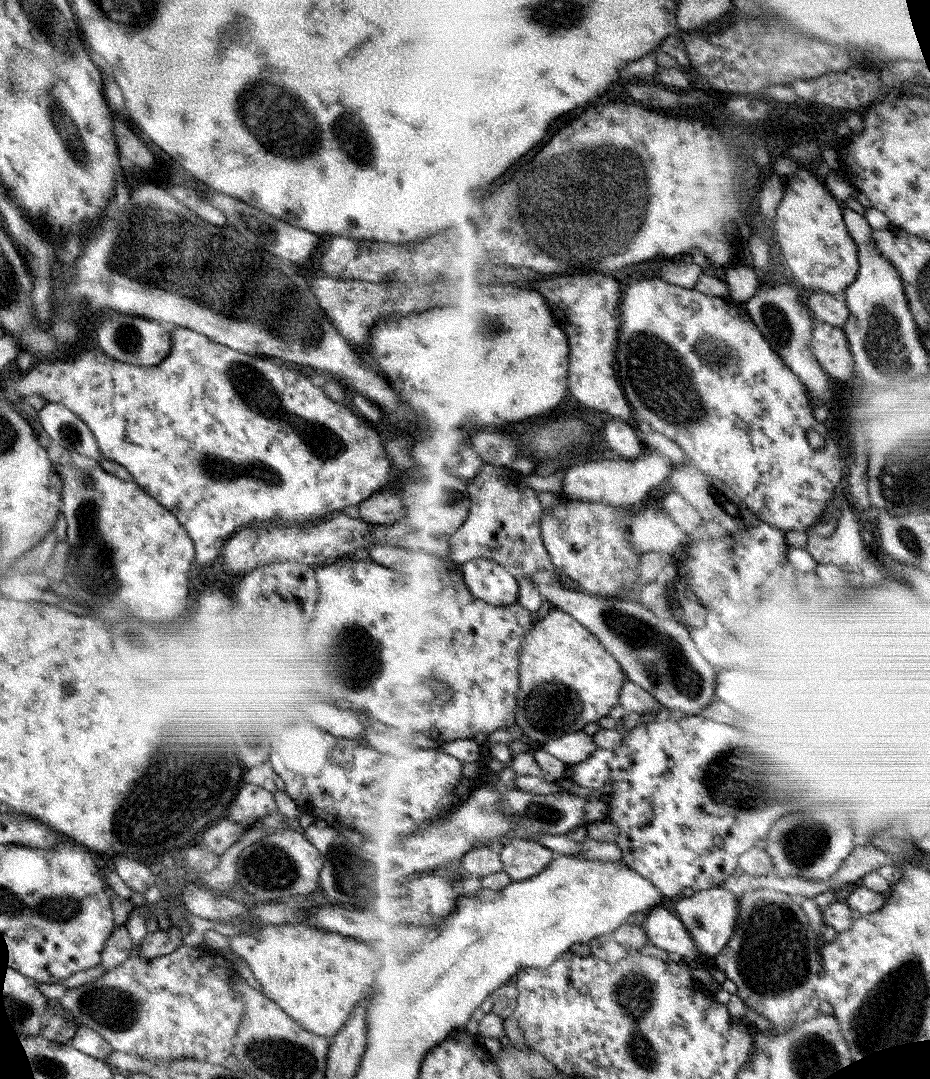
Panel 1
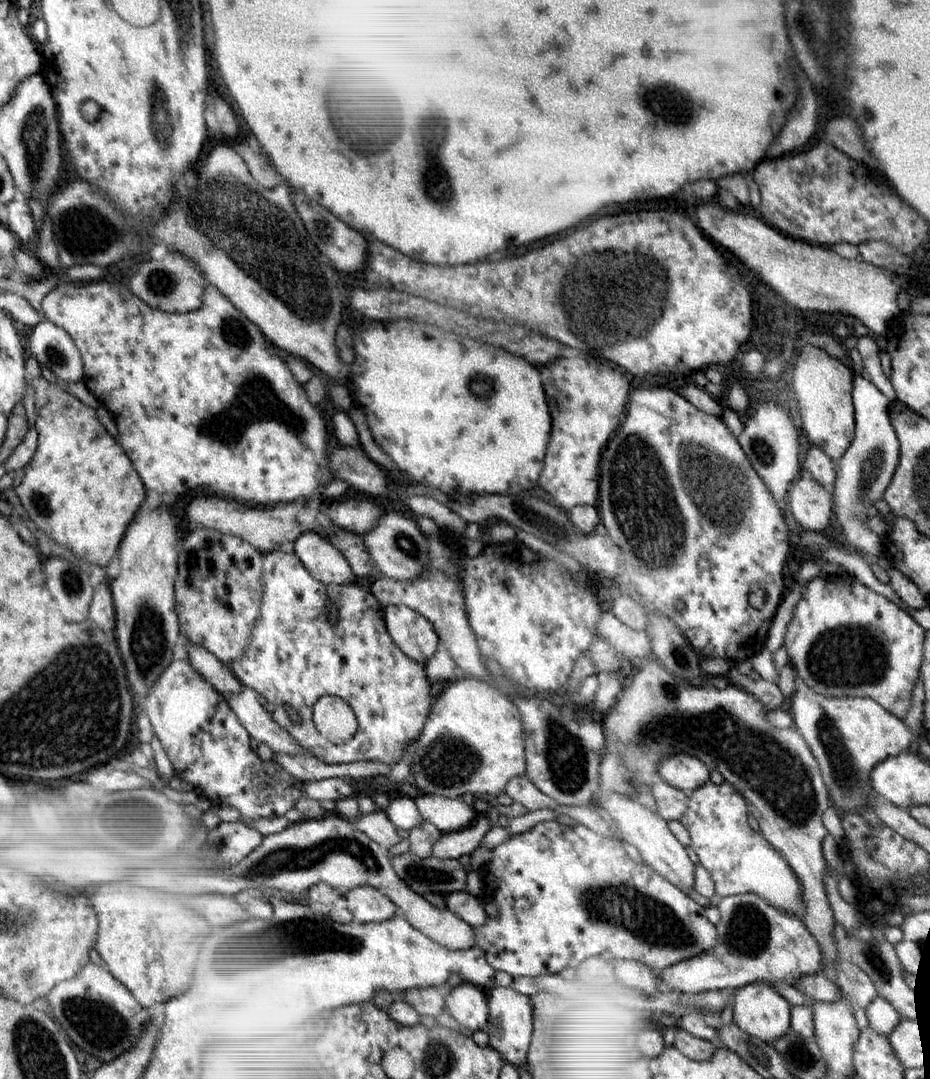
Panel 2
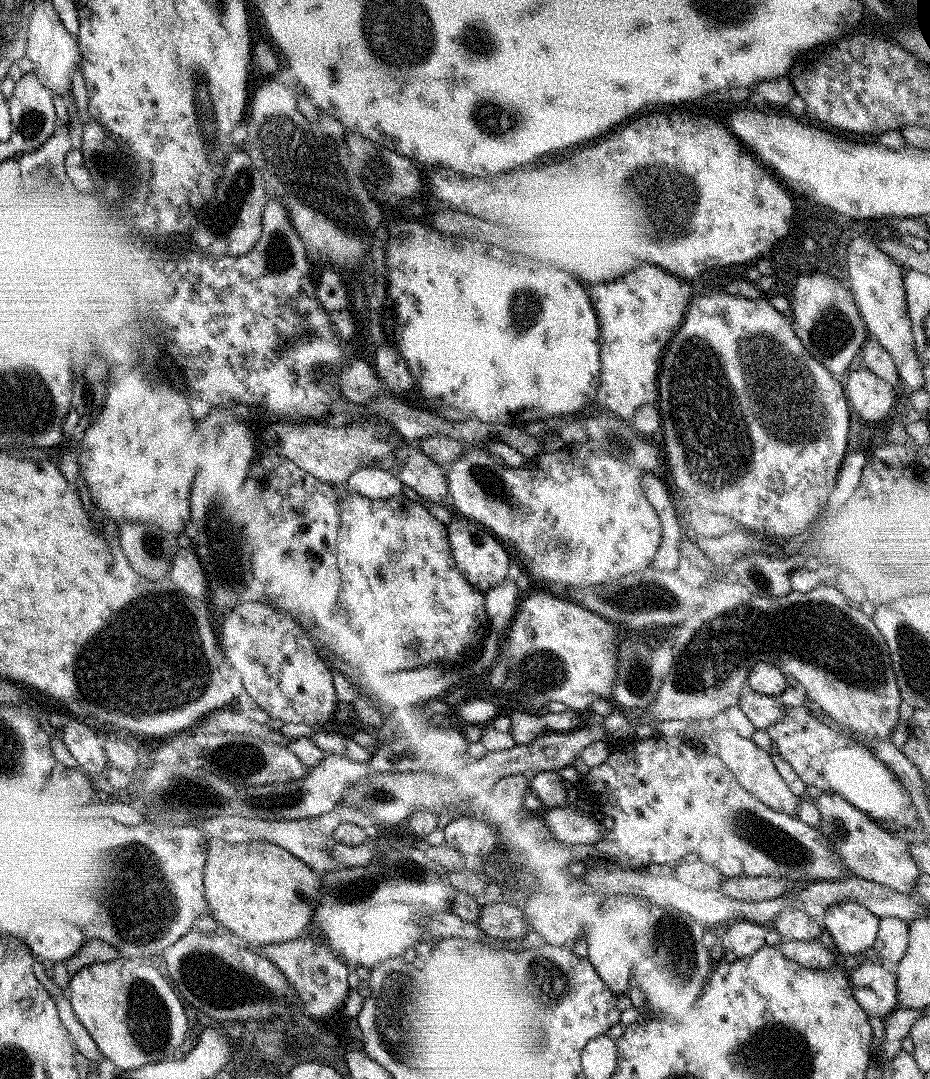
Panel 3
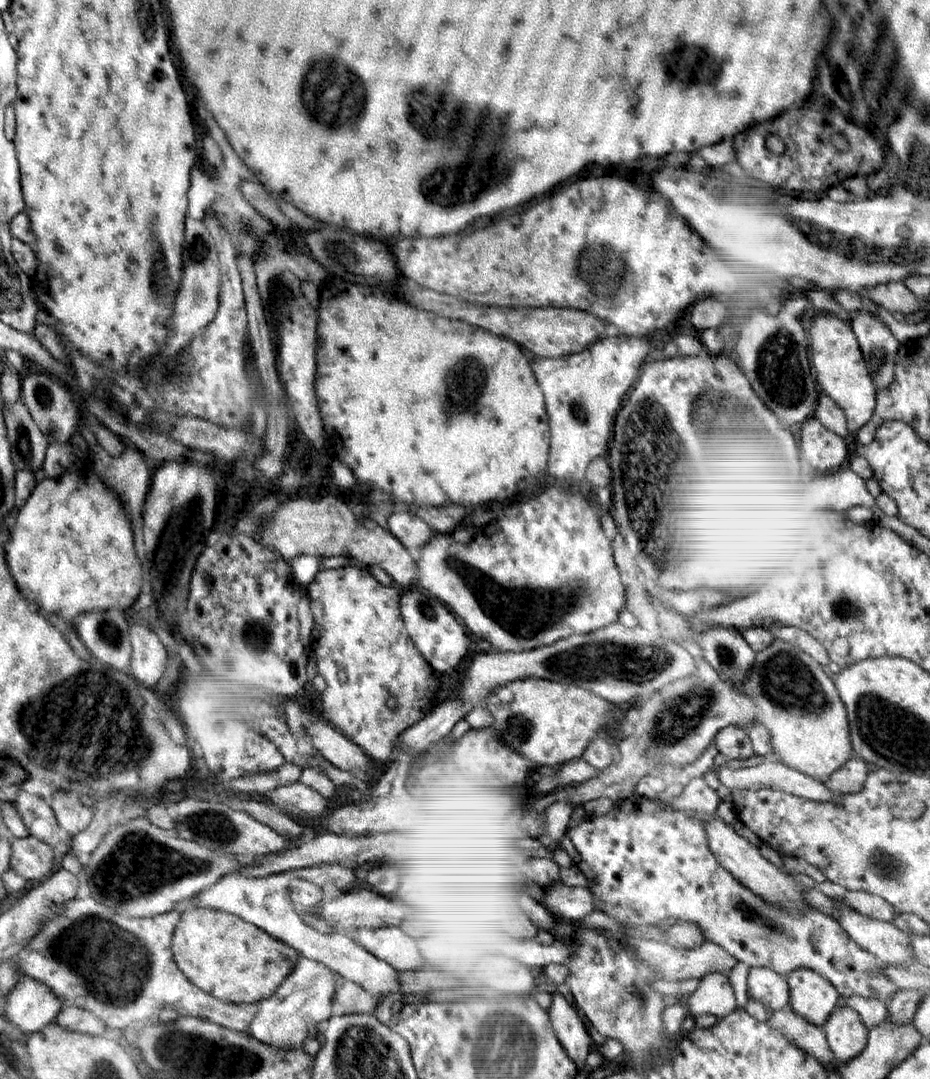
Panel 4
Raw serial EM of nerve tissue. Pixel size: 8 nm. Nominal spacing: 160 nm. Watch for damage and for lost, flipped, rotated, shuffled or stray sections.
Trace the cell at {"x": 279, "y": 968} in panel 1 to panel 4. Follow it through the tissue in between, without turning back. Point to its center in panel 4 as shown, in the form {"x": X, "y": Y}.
{"x": 224, "y": 955}

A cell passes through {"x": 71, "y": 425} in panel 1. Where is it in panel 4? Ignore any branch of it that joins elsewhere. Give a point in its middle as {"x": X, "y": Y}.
{"x": 51, "y": 403}

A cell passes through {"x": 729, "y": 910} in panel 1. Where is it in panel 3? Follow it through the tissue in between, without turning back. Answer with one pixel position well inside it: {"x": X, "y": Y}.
{"x": 606, "y": 953}

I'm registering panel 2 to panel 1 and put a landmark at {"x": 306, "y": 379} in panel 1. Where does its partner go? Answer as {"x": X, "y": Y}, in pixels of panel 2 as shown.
{"x": 304, "y": 367}

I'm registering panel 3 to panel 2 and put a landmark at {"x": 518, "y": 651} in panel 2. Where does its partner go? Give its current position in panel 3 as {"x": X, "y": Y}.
{"x": 589, "y": 561}

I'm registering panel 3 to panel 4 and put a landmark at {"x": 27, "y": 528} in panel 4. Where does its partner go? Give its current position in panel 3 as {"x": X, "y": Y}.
{"x": 81, "y": 456}

